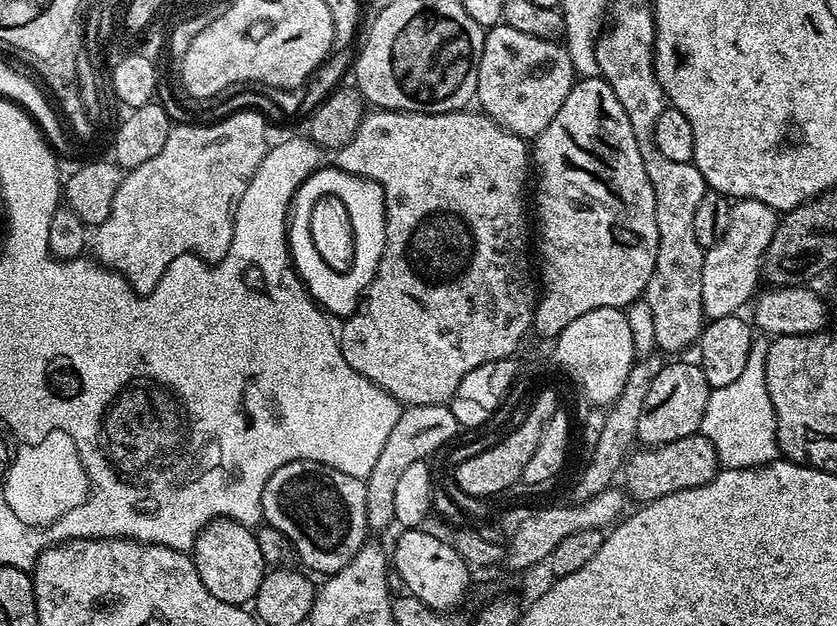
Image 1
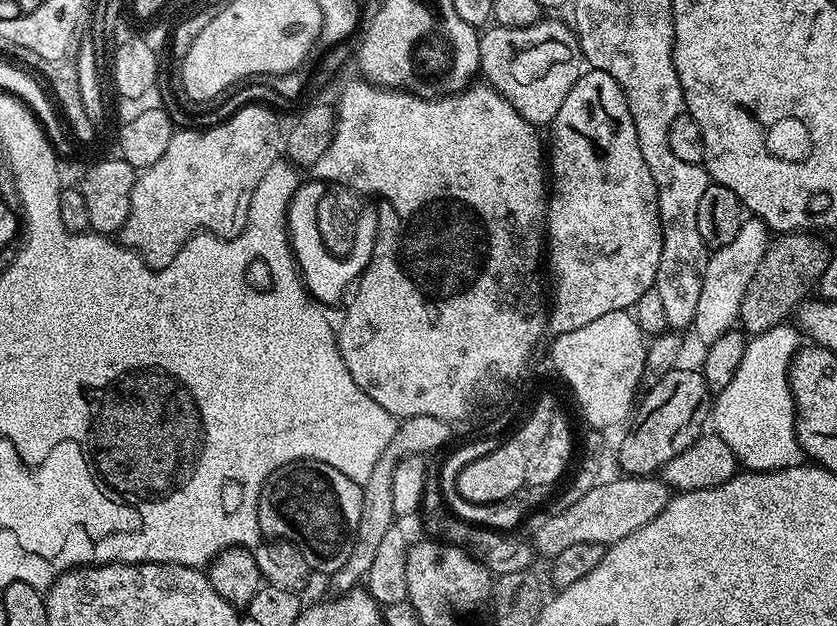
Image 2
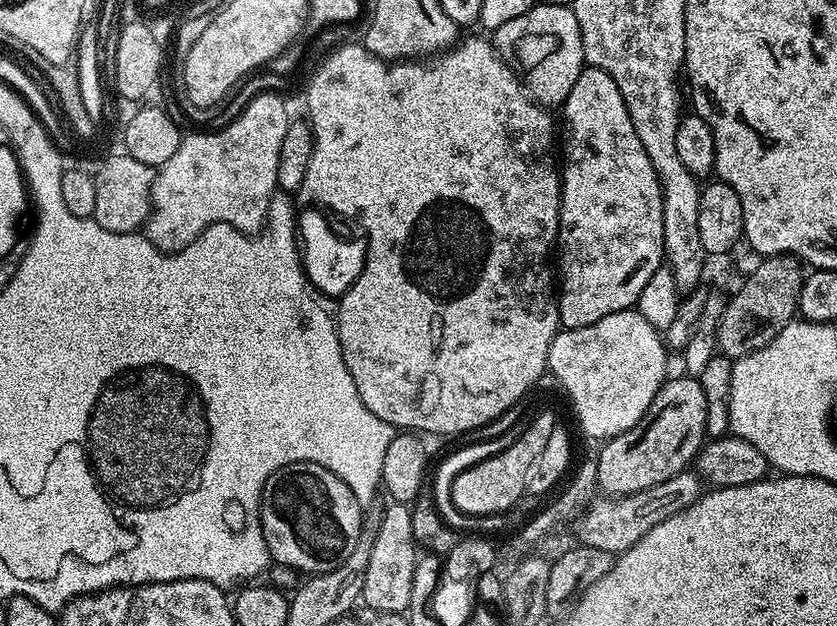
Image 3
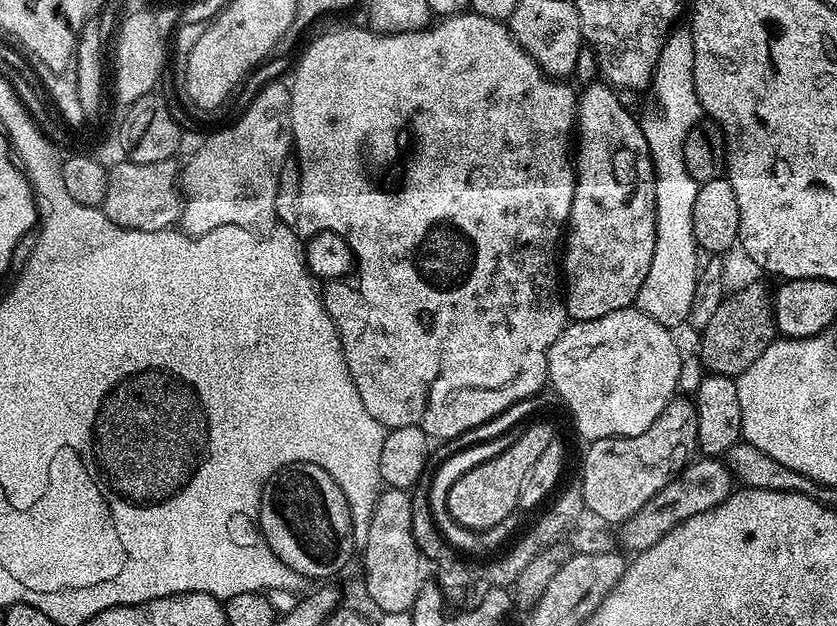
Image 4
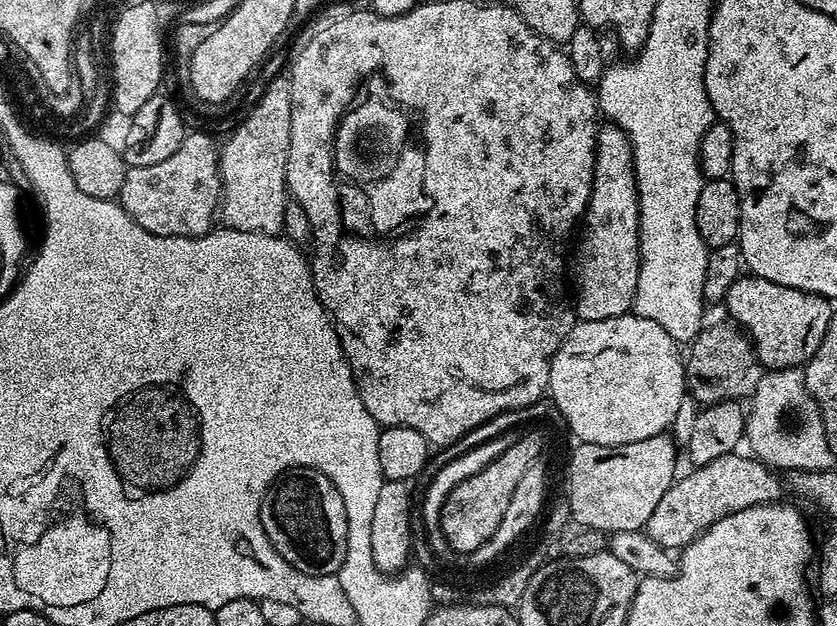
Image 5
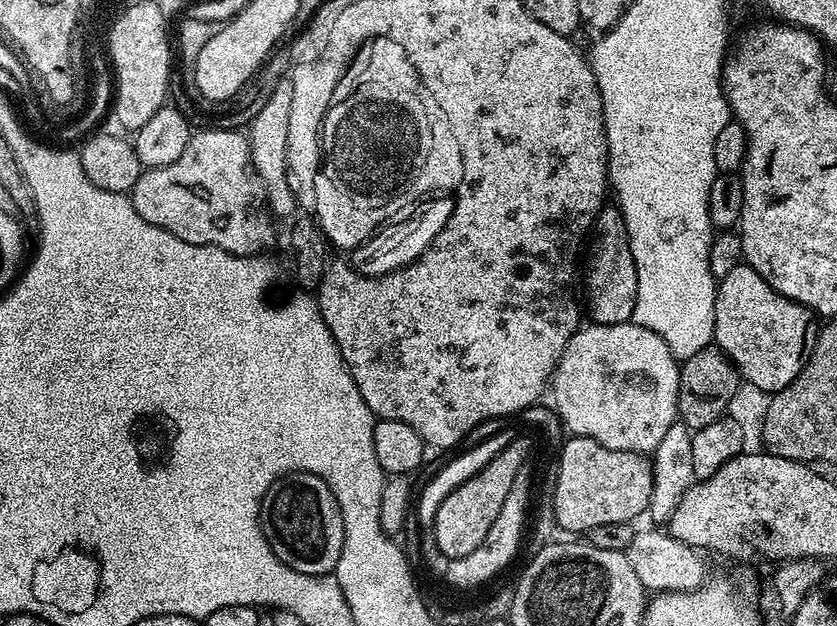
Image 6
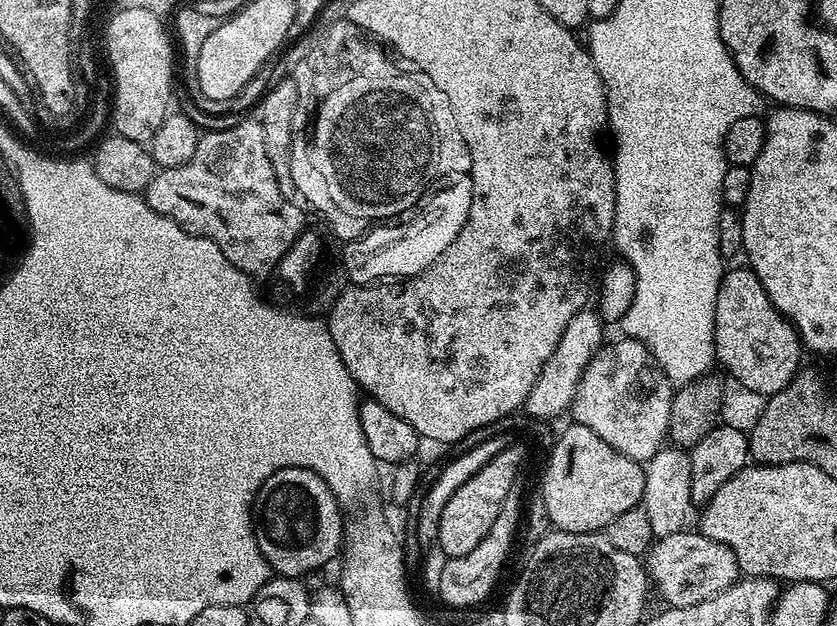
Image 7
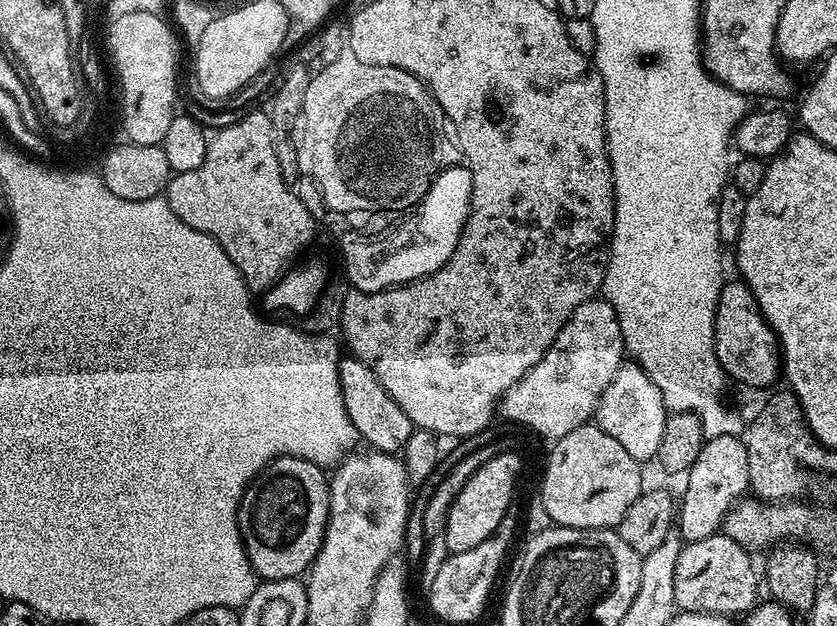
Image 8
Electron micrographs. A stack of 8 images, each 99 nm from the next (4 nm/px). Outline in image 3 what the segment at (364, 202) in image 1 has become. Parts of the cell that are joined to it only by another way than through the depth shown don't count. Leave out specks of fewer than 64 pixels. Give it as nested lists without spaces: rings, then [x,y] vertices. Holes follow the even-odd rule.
[[[308,210],[305,212],[308,213],[305,216],[301,215],[298,220],[298,240],[302,245],[304,274],[317,293],[324,295],[325,292],[328,296],[339,298],[344,295],[345,290],[355,282],[358,274],[364,269],[365,237],[360,234],[343,236],[342,233],[336,232],[335,226],[330,221],[324,220],[323,211]]]

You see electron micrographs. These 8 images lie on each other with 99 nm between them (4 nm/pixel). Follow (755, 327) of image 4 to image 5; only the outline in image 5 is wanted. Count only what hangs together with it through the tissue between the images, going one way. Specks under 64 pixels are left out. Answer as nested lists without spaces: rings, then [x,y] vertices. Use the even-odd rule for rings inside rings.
[[[735,323],[705,327],[686,352],[686,388],[700,406],[717,404],[723,400],[740,398],[749,387],[748,375],[758,361],[752,341]]]

